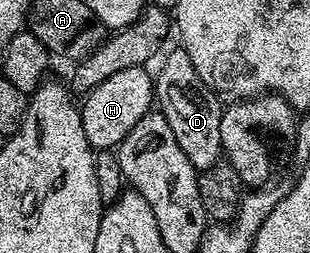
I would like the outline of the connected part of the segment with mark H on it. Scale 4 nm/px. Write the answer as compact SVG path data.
M141 66L124 68L124 72L108 76L104 84L96 84L96 88L92 88L92 92L81 99L84 136L88 136L88 144L95 151L114 150L155 105L154 78L148 71Z

